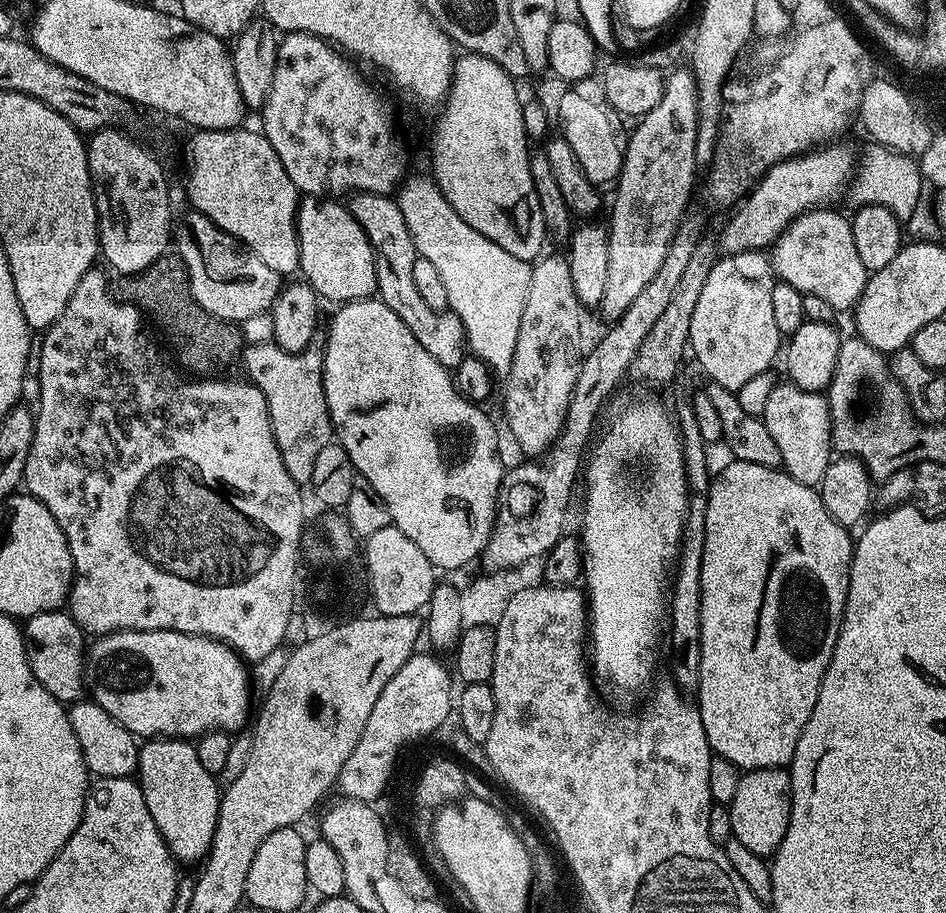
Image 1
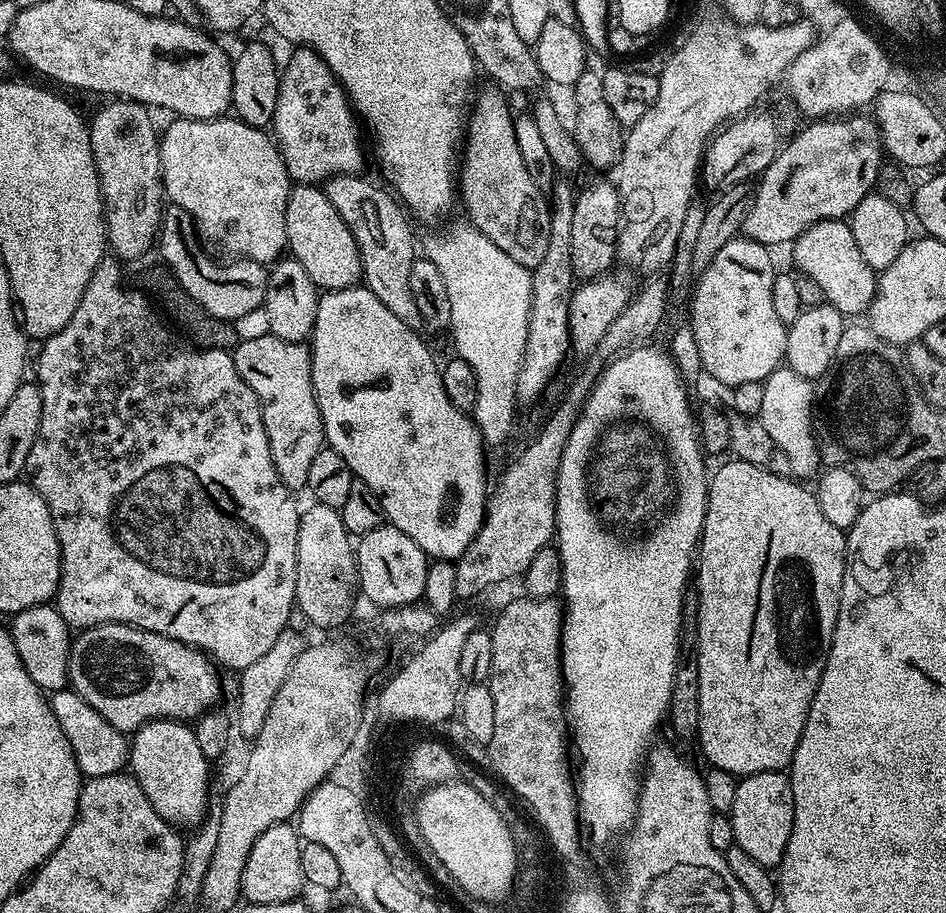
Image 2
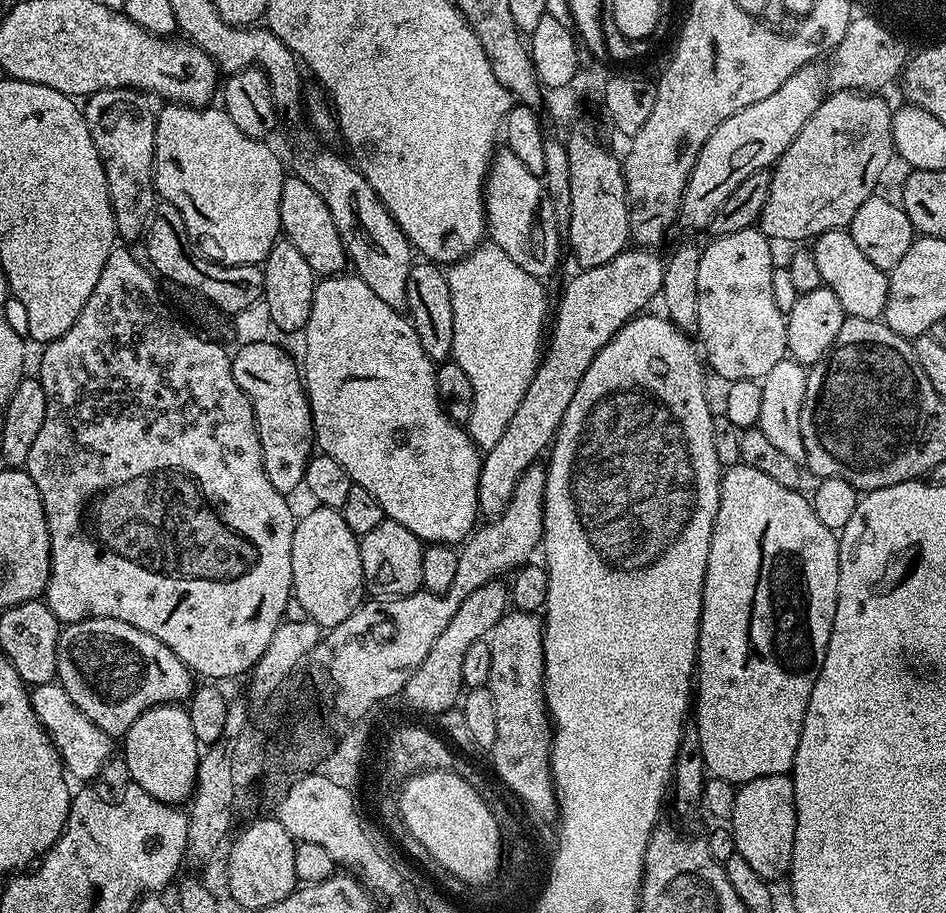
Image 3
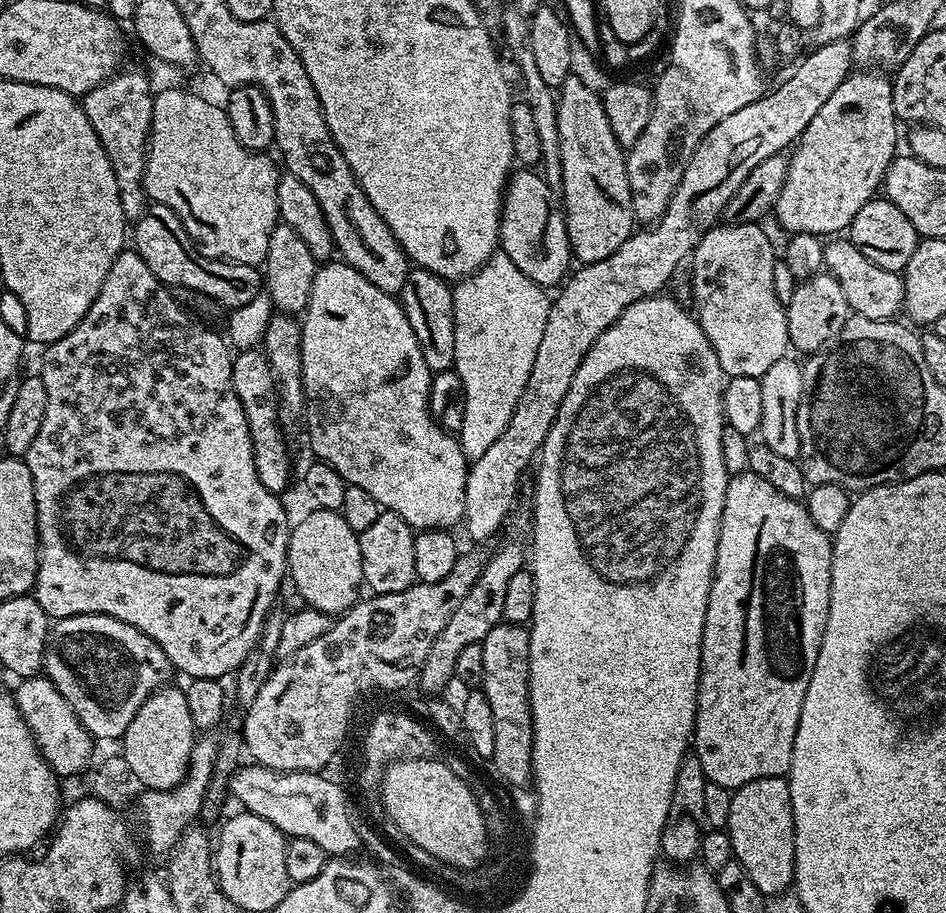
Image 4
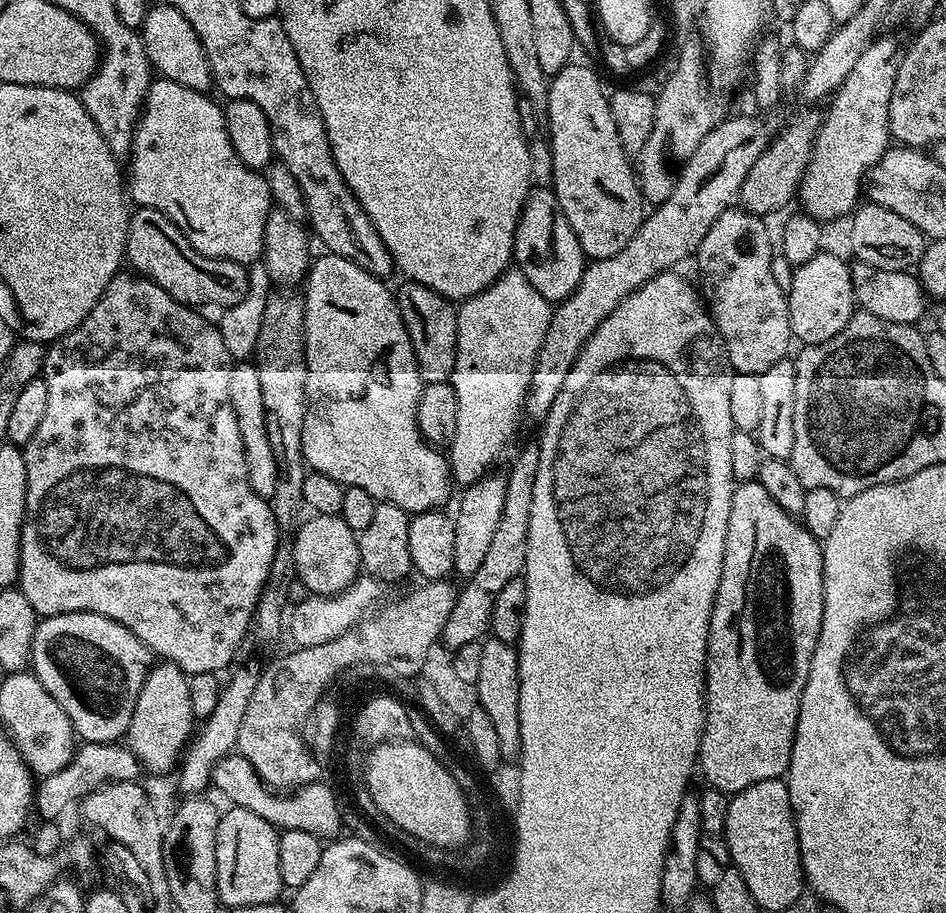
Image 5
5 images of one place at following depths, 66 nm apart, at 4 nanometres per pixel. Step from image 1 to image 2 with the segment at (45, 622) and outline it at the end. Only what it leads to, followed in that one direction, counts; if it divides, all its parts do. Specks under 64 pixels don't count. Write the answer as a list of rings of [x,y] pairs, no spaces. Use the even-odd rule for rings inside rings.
[[[51,603],[39,604],[30,610],[15,613],[11,620],[12,641],[18,650],[18,658],[22,658],[22,666],[26,666],[26,674],[30,674],[30,678],[34,678],[34,682],[45,693],[65,691],[69,687],[68,651],[72,636],[59,610]]]

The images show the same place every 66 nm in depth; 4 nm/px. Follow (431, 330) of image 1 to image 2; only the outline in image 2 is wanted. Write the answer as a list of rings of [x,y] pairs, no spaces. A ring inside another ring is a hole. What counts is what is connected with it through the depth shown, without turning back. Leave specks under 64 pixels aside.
[[[360,174],[334,176],[323,185],[322,189],[333,203],[334,209],[338,210],[338,214],[341,215],[357,243],[361,256],[363,287],[369,288],[378,298],[378,302],[382,302],[382,306],[386,306],[386,310],[391,310],[395,316],[402,318],[402,322],[406,322],[406,326],[416,328],[421,323],[421,319],[418,314],[418,306],[414,302],[414,294],[410,294],[410,266],[418,258],[418,244],[417,241],[416,244],[412,241],[412,228],[408,225],[409,213],[387,187],[381,186],[379,183],[376,185],[372,180],[363,180],[364,178]]]

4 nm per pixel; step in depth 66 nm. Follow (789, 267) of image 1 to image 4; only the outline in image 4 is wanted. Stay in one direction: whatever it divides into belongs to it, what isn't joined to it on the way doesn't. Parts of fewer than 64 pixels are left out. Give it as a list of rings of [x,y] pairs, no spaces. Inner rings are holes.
[[[832,238],[825,243],[824,268],[827,275],[833,276],[838,282],[838,286],[842,286],[842,294],[846,294],[846,302],[855,315],[862,318],[874,318],[875,320],[891,320],[901,315],[904,306],[903,275],[899,272],[891,272],[874,262],[870,262],[870,258],[866,258],[866,254],[862,254],[862,250],[858,250],[858,246],[854,246],[851,239]]]

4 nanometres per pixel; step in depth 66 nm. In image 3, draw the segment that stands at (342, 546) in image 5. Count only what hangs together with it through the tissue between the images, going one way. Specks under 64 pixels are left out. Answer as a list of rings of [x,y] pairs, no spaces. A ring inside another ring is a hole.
[[[324,505],[300,516],[291,544],[293,595],[305,607],[309,619],[321,629],[338,626],[360,608],[366,596],[359,537],[346,525],[339,509]]]

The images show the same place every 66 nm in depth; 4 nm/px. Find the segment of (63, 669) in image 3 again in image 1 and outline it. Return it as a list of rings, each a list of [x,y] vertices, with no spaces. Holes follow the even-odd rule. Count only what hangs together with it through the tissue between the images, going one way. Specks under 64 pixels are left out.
[[[130,630],[129,632],[112,632],[108,636],[97,636],[87,645],[84,654],[84,682],[87,695],[95,700],[98,706],[102,706],[102,710],[106,710],[106,714],[110,714],[110,718],[114,718],[119,724],[126,726],[126,730],[137,738],[199,738],[206,732],[217,730],[236,734],[243,729],[240,727],[244,723],[246,723],[245,725],[249,723],[250,672],[247,667],[245,669],[244,667],[246,667],[245,661],[230,644],[225,644],[223,640],[214,640],[211,636],[191,636],[174,630],[146,630],[145,632]]]

